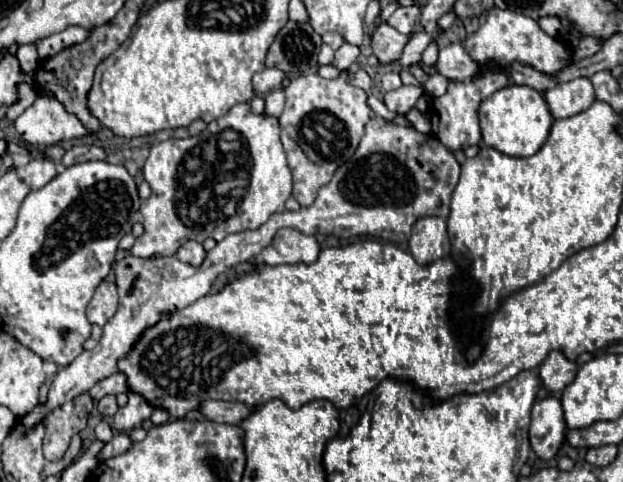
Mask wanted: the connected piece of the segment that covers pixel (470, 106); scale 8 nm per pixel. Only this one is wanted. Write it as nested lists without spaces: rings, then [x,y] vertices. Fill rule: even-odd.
[[[486,69],[480,77],[476,77],[476,81],[470,81],[470,83],[450,81],[446,95],[432,99],[432,107],[428,111],[428,117],[432,123],[432,135],[438,137],[438,141],[442,141],[450,151],[458,151],[458,149],[466,149],[470,145],[478,145],[482,139],[478,107],[494,91],[498,91],[506,85],[508,85],[508,79],[504,77],[504,71],[490,71],[490,69]]]

